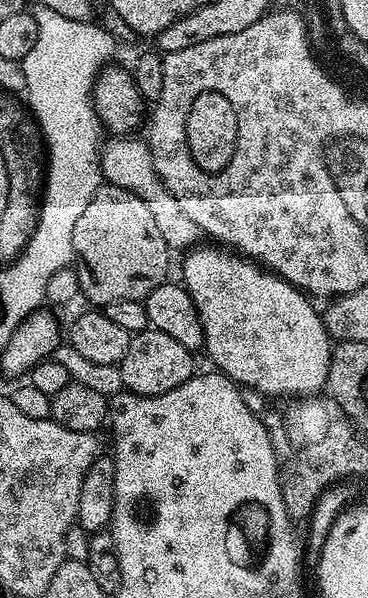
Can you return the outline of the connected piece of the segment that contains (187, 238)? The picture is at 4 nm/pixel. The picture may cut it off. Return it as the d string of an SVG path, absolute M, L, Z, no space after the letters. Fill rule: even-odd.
M112 137L108 143L103 144L100 152L100 173L101 176L111 186L121 187L130 193L134 193L142 201L150 205L150 213L154 213L154 222L162 233L162 241L173 252L183 252L197 246L202 232L198 225L194 225L191 217L182 210L182 205L178 205L178 200L174 198L174 193L162 185L158 173L154 169L154 157L150 153L147 142L143 138L137 137ZM184 247L184 248L183 248Z

